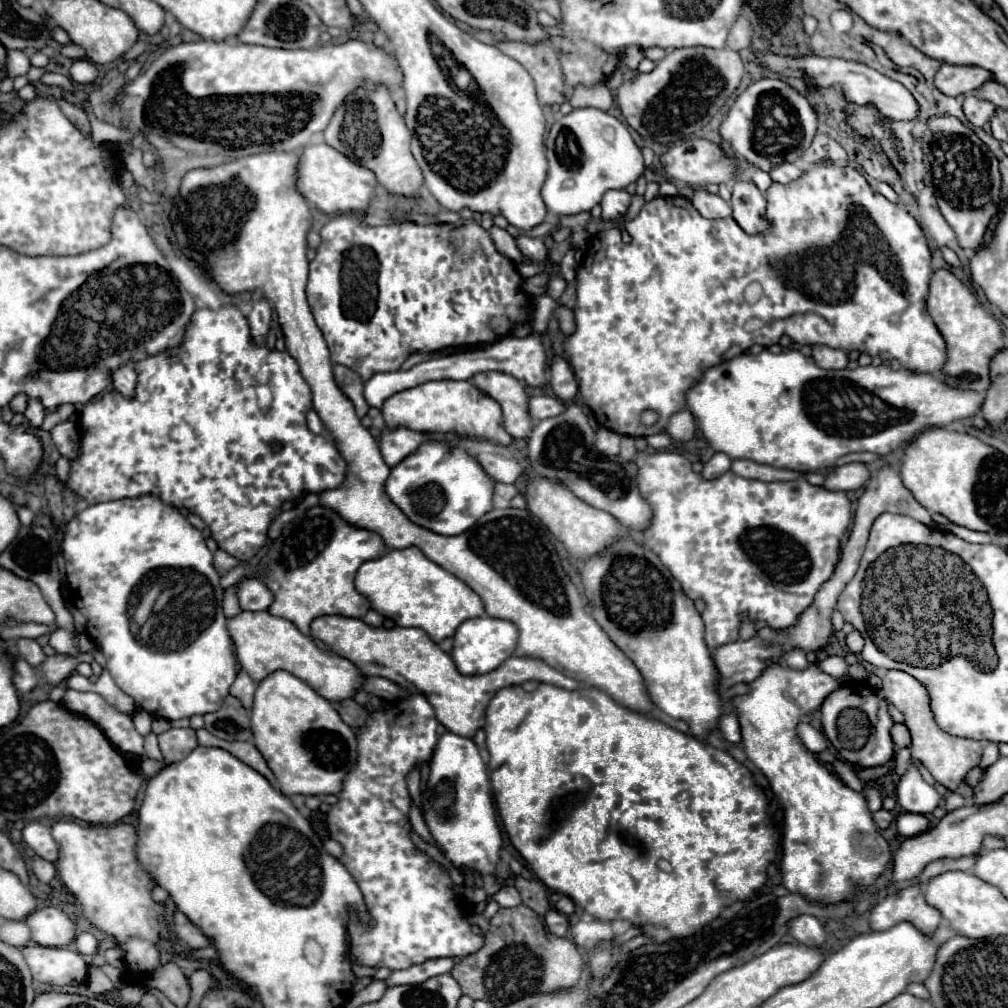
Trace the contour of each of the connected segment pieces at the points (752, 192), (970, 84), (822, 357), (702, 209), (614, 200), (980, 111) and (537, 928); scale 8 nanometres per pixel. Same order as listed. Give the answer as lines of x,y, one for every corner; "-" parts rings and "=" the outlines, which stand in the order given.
745,180
735,182
731,206
733,206
735,222
747,234
757,234
769,226
765,220
767,200
765,200
763,192
753,182
745,182
=
943,64
935,76
935,86
947,96
969,94
977,90
987,80
991,80
991,72
979,66
957,66
957,64
=
823,344
813,346
813,358
823,368
847,368
847,364
849,364
849,356
845,350
829,348
=
697,188
691,202
699,210
699,214
705,218
727,218
727,216
731,216
731,206
721,196
711,194
707,190
=
609,190
601,200
601,218
603,220
619,220
627,214
631,204
631,196
625,190
=
969,94
965,98
965,104
963,104
963,112
967,116
967,120
975,126
983,126
985,122
991,120
991,116
995,114
995,106
983,98
977,98
973,94
=
521,904
515,908
499,908
491,918
483,948
455,964
451,976
459,982
463,994
473,1000
505,1006
515,998
523,998
523,994
575,986
583,976
583,956
571,940
551,934
545,918

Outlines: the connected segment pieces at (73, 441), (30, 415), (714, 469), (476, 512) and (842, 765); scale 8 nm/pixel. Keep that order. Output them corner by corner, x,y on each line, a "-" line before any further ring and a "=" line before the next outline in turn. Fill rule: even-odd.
65,420
57,426
51,428
51,436
53,436
53,442
55,446
59,448
59,452
65,456
65,458
75,458
77,454
77,448
79,448
79,430
73,422
=
31,398
29,400
29,406
25,410
25,416
27,416
27,420
29,420
29,424
33,428
39,428
43,424
43,418
45,418
45,406
41,404
41,400
=
717,452
717,454
705,464
705,468
703,468
701,474
703,474
703,478
711,480
711,478
717,478
717,476
725,474
729,468
731,468
731,458
729,458
727,454
723,454
723,452
=
441,440
423,442
413,454
391,468
385,494
417,526
443,536
469,530
483,514
493,510
495,480
463,448
449,448
=
835,760
833,762
833,768
835,768
835,774
839,776
839,780
845,784
845,786
849,786
851,790
855,790
855,792
863,792
863,782
857,778
857,774
855,774
855,770
847,764
847,762
843,762
843,760

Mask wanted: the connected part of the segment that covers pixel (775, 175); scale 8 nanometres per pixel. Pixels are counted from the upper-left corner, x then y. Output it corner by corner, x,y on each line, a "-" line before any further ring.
783,162
783,164
775,166
769,174
771,174
771,178
773,178
775,182
783,182
783,184
787,184
787,182
799,178
799,174
803,174
803,172
801,172
795,164
791,164
791,162

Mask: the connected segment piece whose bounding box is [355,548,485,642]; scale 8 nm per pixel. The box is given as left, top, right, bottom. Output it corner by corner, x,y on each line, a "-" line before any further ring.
419,548
391,550
383,558
365,562
355,576
355,586
379,614
395,620
397,626
423,628
433,642
451,638
463,620
485,614
483,600
463,580
431,562

